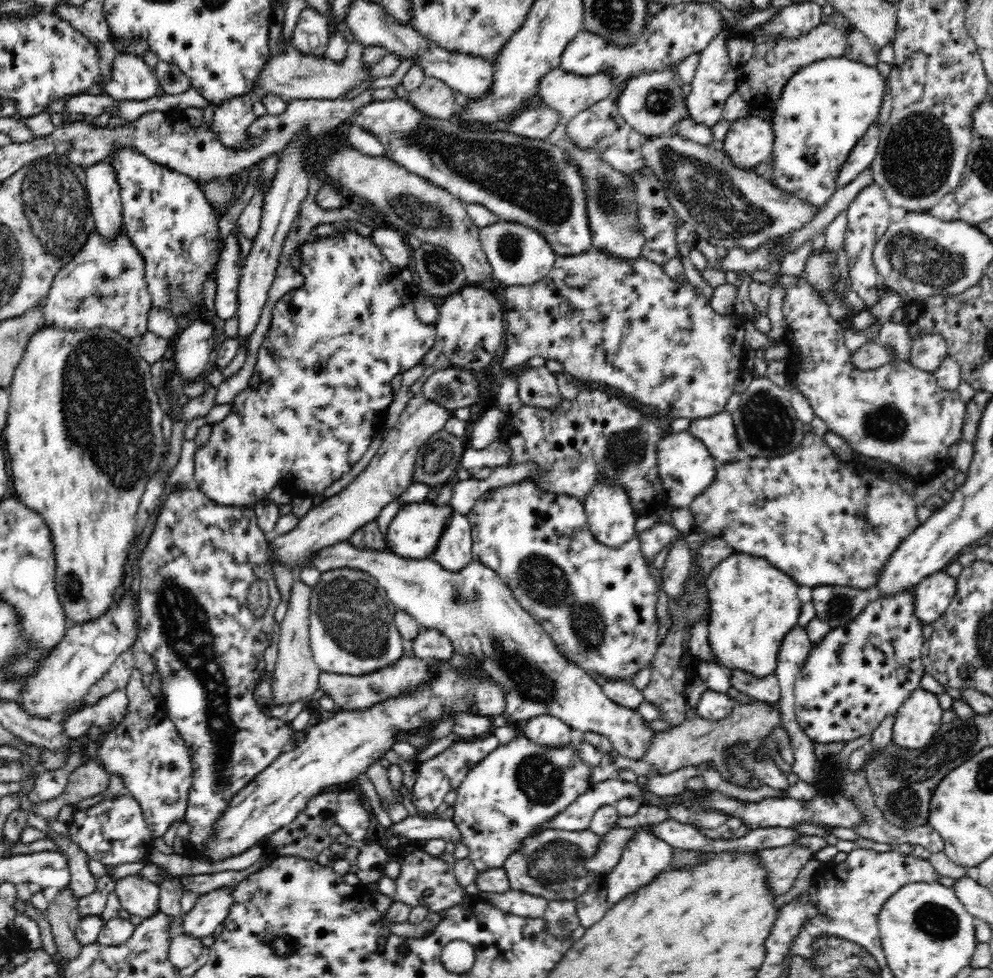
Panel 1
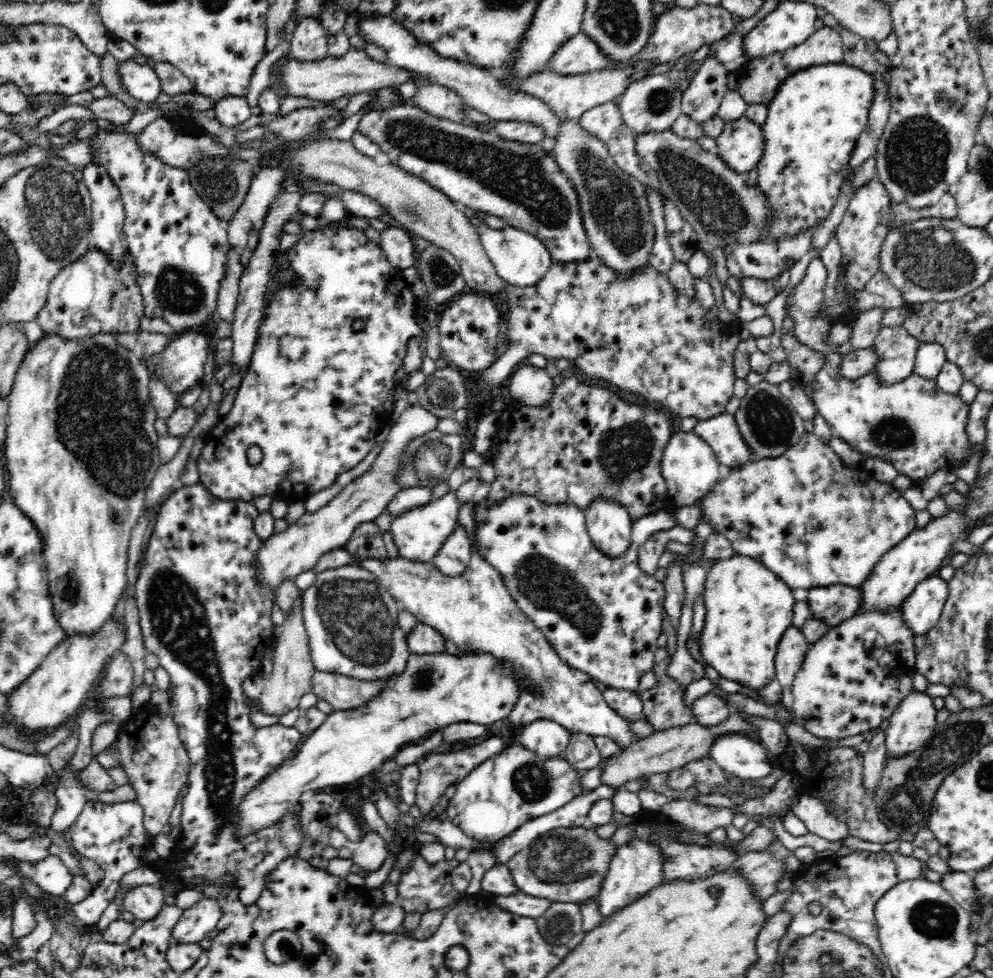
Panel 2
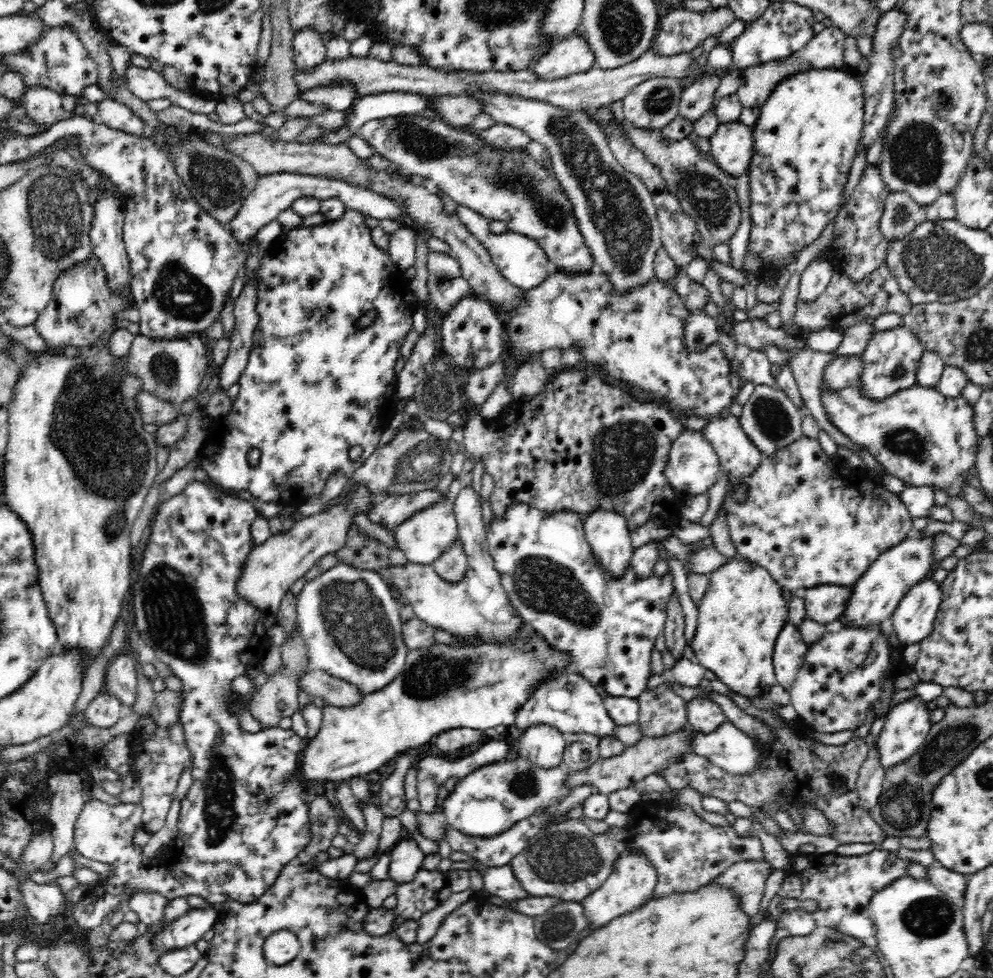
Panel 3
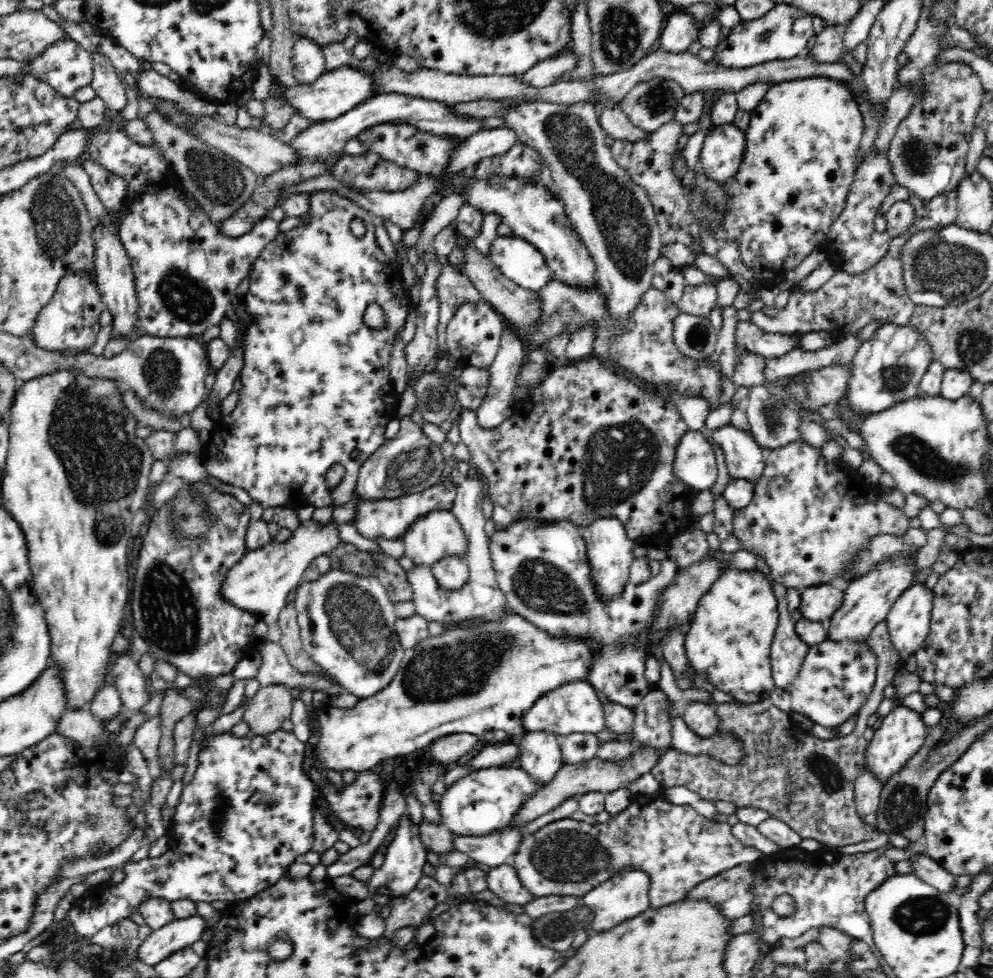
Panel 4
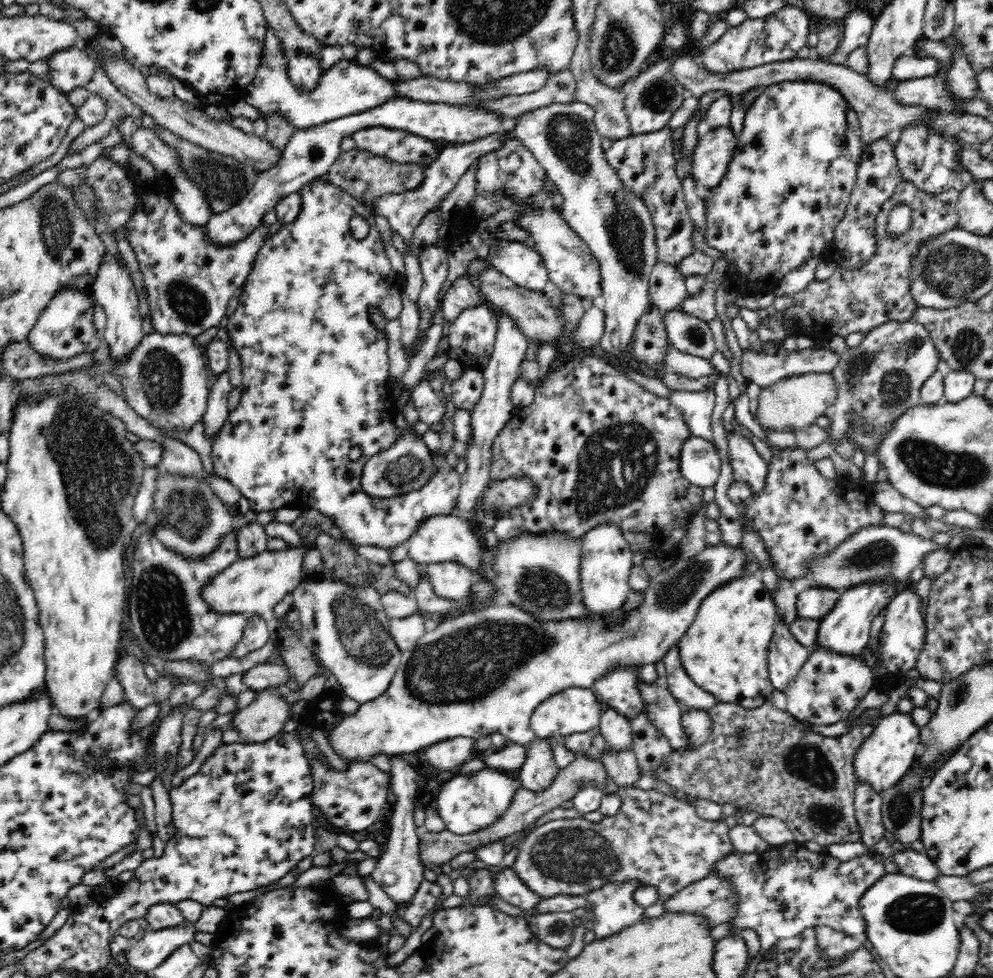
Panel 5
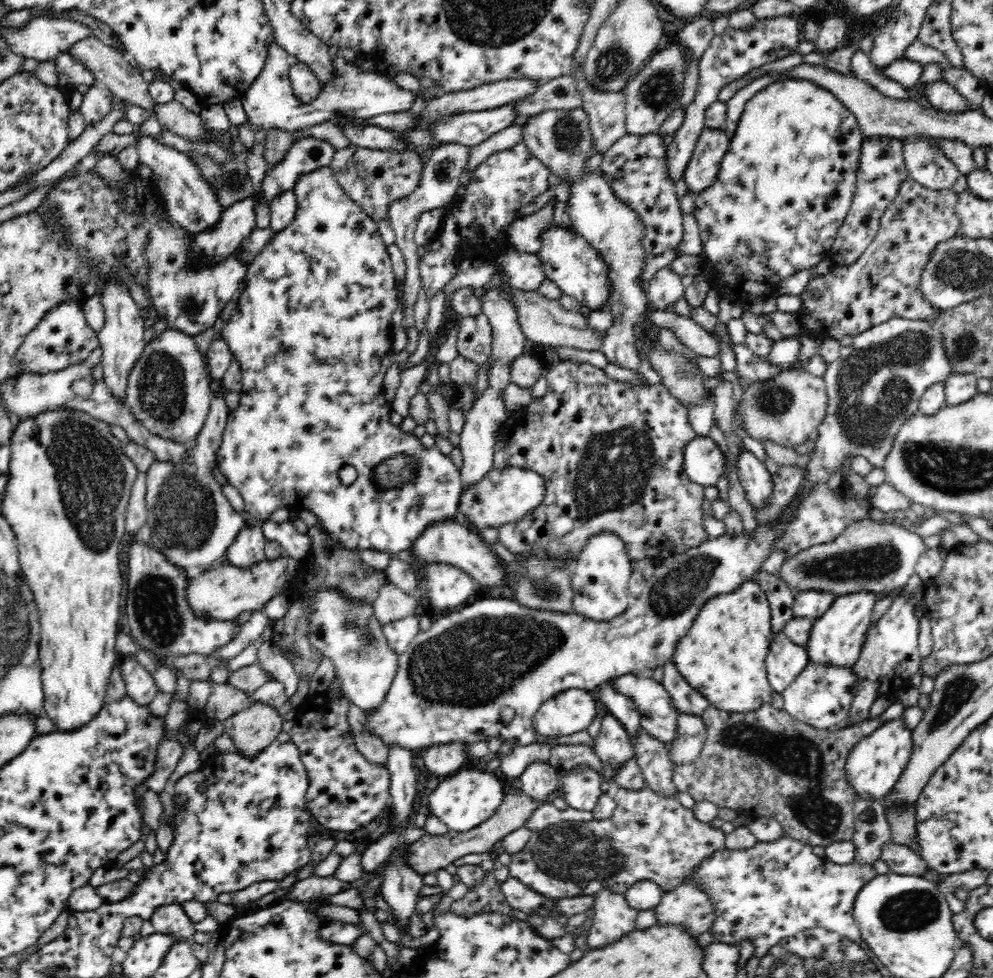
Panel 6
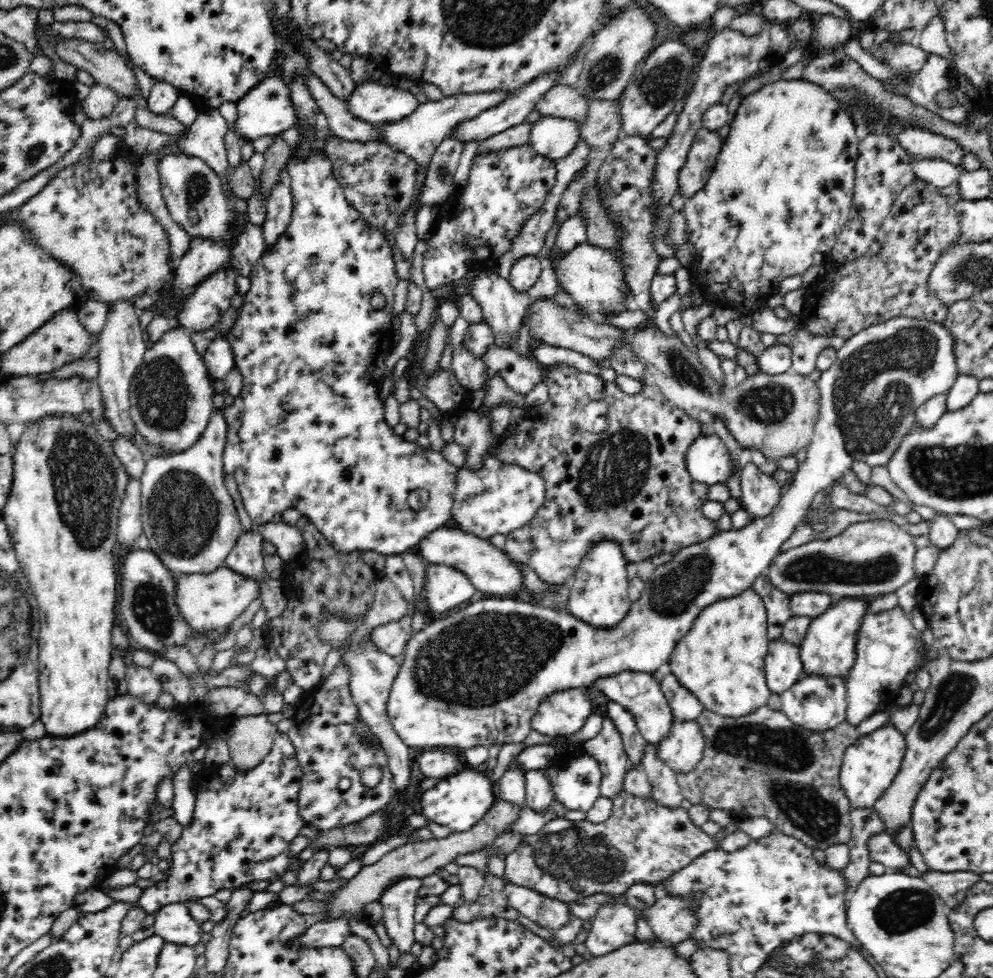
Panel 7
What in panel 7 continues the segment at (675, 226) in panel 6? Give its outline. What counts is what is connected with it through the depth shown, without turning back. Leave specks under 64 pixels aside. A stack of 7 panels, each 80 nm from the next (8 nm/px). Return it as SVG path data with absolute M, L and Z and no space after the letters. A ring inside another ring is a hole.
M622 135L610 149L608 156L597 172L595 190L600 193L600 205L606 209L606 215L616 231L616 242L621 258L618 260L623 268L625 280L630 290L629 310L644 311L649 316L655 314L656 304L664 302L676 292L674 274L654 277L656 266L663 260L654 252L652 241L664 238L668 230L668 220L673 210L666 207L661 216L663 219L654 227L652 219L652 197L650 197L650 180L654 176L656 152L652 151L646 139L639 136Z

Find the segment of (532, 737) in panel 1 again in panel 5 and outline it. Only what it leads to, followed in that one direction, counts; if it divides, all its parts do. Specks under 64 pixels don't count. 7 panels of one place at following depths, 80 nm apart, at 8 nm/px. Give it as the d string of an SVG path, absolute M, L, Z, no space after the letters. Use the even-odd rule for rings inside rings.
M538 739L527 746L526 760L516 776L522 788L540 792L554 782L558 771L550 744L544 739Z

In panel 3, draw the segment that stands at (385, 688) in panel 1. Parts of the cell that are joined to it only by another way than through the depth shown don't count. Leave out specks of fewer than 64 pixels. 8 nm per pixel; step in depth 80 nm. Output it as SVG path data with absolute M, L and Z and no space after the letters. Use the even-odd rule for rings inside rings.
M307 669L298 676L298 687L313 697L320 696L332 706L348 707L362 700L358 687L318 669Z

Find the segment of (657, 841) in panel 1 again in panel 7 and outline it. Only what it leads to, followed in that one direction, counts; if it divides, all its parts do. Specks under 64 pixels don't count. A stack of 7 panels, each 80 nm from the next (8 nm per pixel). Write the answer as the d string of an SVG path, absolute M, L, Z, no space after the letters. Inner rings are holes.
M624 903L602 905L591 922L586 950L592 957L606 956L636 942L637 914Z

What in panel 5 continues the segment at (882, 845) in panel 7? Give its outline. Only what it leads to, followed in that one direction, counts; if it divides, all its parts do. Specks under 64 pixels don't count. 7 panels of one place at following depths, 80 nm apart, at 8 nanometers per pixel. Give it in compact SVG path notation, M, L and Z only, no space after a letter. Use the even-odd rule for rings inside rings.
M907 846L900 850L894 850L891 855L892 861L897 866L897 872L920 878L922 880L932 881L940 876L938 867L925 852L918 852Z

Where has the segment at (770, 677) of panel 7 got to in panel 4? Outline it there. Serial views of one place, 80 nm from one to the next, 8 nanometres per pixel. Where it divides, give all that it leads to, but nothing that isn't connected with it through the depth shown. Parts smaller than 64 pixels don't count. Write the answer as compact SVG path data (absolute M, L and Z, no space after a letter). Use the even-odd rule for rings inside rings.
M756 556L754 570L764 574L778 600L778 624L776 624L776 634L770 646L770 664L774 684L786 690L800 672L810 646L802 642L802 639L795 633L795 622L788 612L787 587L774 580L764 556Z

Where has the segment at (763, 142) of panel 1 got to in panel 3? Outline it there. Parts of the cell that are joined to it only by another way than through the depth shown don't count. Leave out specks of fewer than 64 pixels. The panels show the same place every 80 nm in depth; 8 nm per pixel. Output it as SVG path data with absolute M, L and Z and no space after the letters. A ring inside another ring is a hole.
M739 121L719 124L708 141L710 150L706 156L716 163L720 171L724 171L724 175L736 177L746 173L748 162L754 154L752 127L748 128Z

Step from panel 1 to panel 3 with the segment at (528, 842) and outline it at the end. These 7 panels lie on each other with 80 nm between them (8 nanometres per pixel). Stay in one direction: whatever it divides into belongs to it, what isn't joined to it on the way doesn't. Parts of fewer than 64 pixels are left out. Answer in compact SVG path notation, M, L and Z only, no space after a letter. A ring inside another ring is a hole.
M640 798L626 813L624 826L609 826L603 833L590 831L580 819L548 824L530 838L510 865L530 896L554 896L578 903L601 887L618 858L630 851L642 853L646 862L656 869L658 880L652 898L663 899L676 893L694 892L737 862L764 860L765 848L756 837L738 836L733 825L713 826L690 805L671 806Z

